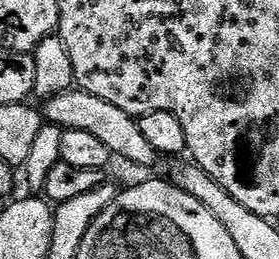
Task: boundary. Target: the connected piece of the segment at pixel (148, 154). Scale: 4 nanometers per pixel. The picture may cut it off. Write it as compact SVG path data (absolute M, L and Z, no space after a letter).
M72 89L58 95L53 99L46 100L45 119L50 126L57 127L63 131L69 129L81 129L85 133L93 133L104 145L109 148L112 156L128 159L139 167L151 167L157 162L157 156L153 145L141 137L138 118L125 109L117 109L117 105L109 105L102 97L93 97L93 93Z

